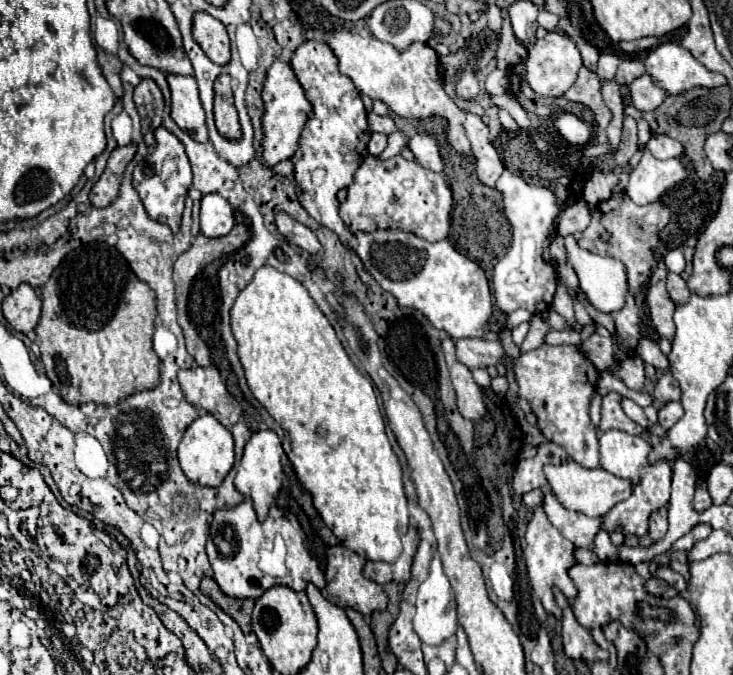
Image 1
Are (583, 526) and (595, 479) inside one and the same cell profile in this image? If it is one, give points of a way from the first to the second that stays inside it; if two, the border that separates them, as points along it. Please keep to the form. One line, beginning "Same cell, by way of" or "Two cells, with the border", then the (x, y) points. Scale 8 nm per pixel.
Two cells, with the border (548, 488), (551, 489), (564, 508), (574, 512), (581, 512), (586, 516), (603, 517)

